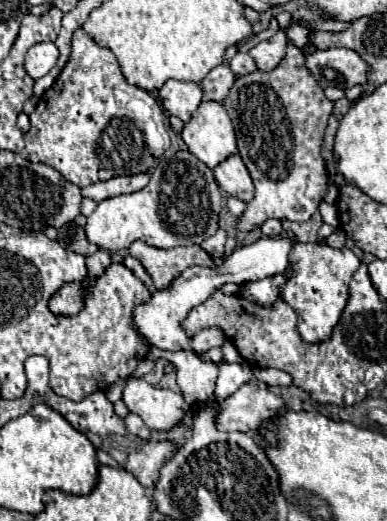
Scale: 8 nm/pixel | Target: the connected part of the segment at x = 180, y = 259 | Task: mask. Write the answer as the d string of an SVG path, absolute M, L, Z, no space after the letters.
M135 241L131 243L129 253L143 263L155 287L161 291L163 287L171 287L171 279L175 279L175 275L181 275L187 267L193 267L193 265L215 267L213 257L207 251L203 251L199 245L157 249L143 241Z

